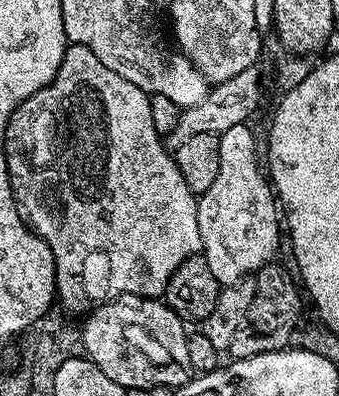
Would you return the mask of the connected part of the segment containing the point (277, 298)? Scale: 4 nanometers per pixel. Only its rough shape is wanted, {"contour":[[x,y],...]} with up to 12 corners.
{"contour":[[274,262],[252,281],[232,359],[290,347],[303,319],[294,273]]}

